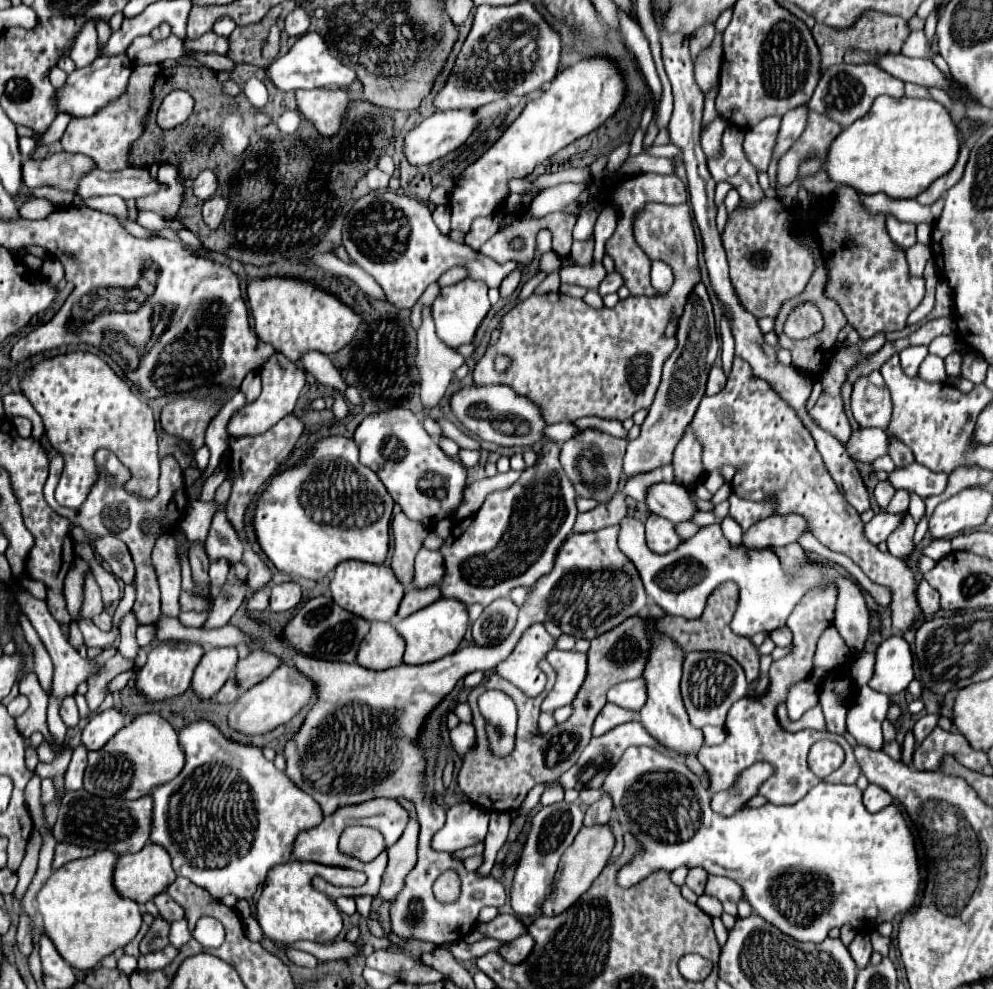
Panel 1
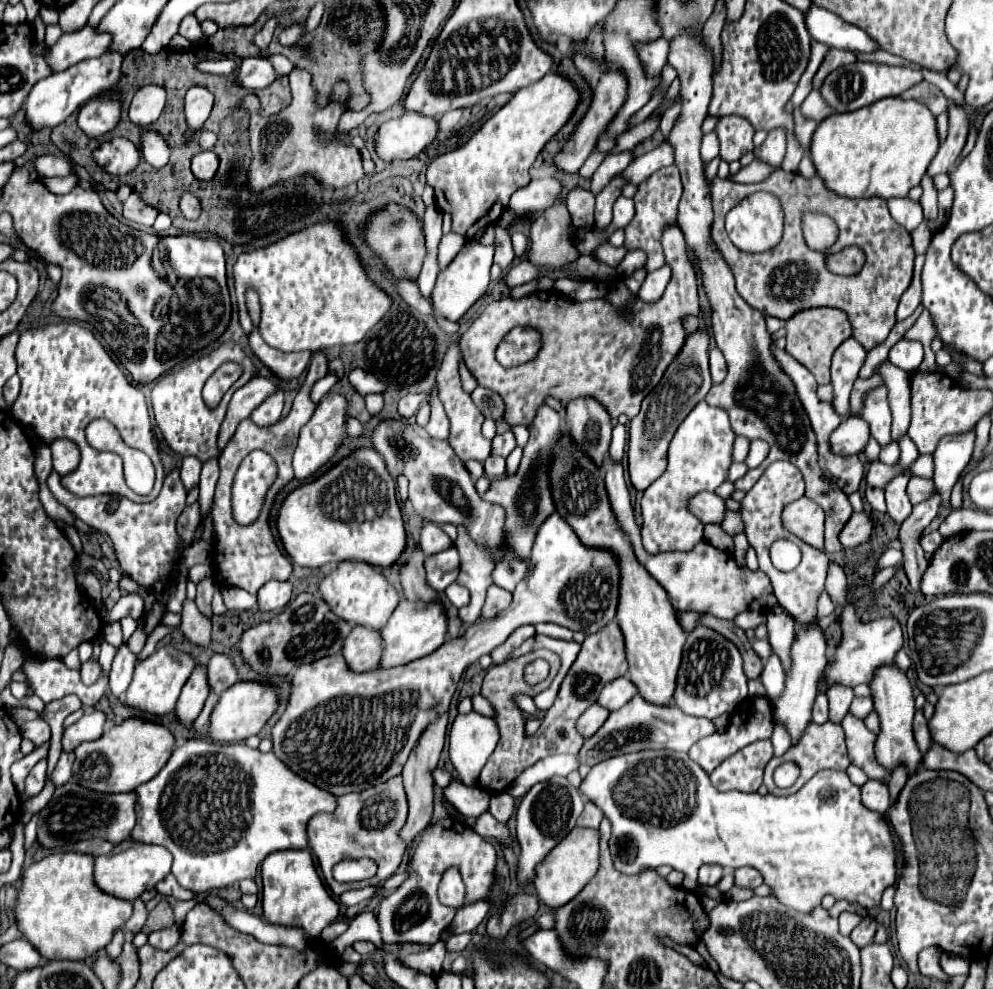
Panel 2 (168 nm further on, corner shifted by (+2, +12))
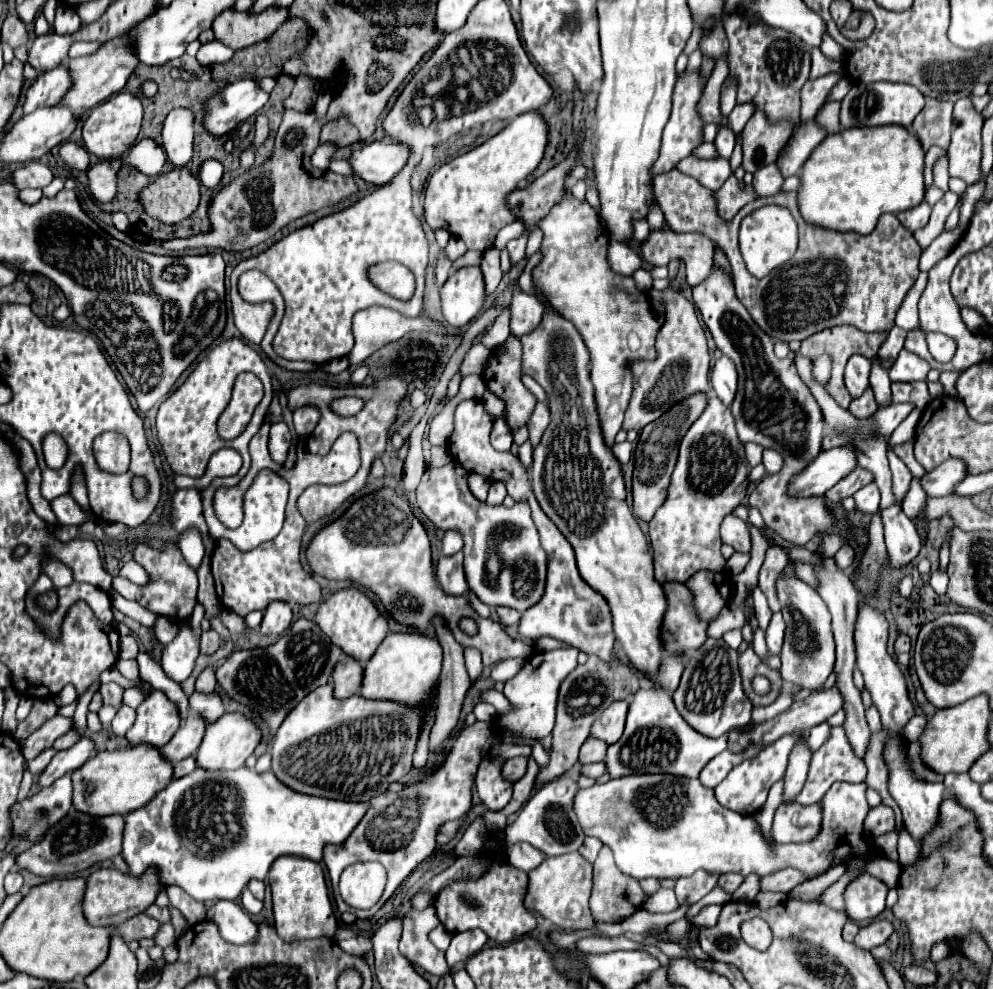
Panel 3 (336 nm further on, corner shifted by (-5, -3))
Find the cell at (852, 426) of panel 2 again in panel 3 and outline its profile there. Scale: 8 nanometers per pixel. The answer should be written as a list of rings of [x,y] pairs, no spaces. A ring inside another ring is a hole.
[[[842,444],[822,450],[818,458],[792,480],[792,492],[796,496],[820,496],[832,488],[838,480],[848,476],[858,466],[858,450],[854,444]]]

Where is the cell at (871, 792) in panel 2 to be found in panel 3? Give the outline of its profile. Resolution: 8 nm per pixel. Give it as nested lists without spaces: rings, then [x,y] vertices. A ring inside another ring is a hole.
[[[878,804],[874,808],[870,808],[866,820],[864,820],[864,832],[870,840],[878,838],[880,834],[886,834],[894,830],[894,812],[890,806]]]

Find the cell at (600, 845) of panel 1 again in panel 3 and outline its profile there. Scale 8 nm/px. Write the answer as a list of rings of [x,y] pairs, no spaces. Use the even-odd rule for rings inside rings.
[[[572,852],[568,856],[556,856],[552,860],[544,860],[538,868],[534,868],[530,874],[528,894],[526,894],[526,906],[528,910],[536,910],[546,920],[554,922],[558,928],[566,931],[592,930],[594,920],[588,908],[588,900],[592,894],[592,864],[584,860],[580,852]]]

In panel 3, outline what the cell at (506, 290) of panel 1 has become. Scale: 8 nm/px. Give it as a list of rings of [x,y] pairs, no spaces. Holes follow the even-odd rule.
[[[538,227],[534,228],[530,232],[526,246],[527,258],[529,258],[532,254],[534,254],[540,249],[542,239],[543,239],[543,233]]]

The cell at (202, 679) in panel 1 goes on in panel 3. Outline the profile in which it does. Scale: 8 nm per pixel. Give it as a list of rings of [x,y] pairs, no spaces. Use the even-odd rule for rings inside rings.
[[[188,716],[178,732],[172,736],[172,740],[162,748],[162,754],[170,760],[170,762],[178,762],[182,758],[188,758],[190,754],[194,754],[204,738],[204,730],[206,730],[206,720],[202,716]]]

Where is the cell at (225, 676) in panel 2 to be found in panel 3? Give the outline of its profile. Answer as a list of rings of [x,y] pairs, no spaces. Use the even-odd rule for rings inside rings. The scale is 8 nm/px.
[[[194,692],[188,700],[192,712],[204,716],[208,722],[216,722],[224,714],[224,702],[218,692]]]

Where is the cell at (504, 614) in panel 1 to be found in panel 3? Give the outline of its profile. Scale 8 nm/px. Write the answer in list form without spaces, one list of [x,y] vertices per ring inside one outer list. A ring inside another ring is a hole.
[[[498,606],[496,608],[498,614],[498,622],[500,624],[518,624],[520,622],[520,612],[514,608],[506,608],[506,606]]]

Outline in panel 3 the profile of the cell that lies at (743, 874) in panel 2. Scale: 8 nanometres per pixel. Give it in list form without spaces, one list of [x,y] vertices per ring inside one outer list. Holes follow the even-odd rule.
[[[788,868],[784,872],[776,872],[776,876],[764,876],[760,880],[760,890],[762,892],[790,892],[796,884],[804,882],[804,876],[800,872]]]

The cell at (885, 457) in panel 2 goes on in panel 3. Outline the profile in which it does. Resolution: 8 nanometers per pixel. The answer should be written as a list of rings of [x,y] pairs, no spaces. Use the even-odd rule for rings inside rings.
[[[912,478],[912,484],[910,484],[908,492],[904,494],[904,502],[902,502],[904,514],[908,518],[916,518],[920,514],[920,510],[924,508],[924,498],[926,498],[926,492],[920,484],[920,478]]]

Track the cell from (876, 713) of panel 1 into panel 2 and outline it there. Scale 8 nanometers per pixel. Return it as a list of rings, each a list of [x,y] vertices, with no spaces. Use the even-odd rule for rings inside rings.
[[[855,697],[851,703],[851,711],[855,717],[865,719],[865,715],[873,711],[873,701],[869,697]]]

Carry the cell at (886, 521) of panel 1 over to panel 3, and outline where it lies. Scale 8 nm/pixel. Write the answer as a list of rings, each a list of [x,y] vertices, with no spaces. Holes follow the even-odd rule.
[[[844,544],[844,546],[842,546],[838,552],[836,552],[834,560],[836,560],[838,568],[848,568],[848,566],[854,562],[854,556],[856,556],[854,548],[852,548],[850,544]]]

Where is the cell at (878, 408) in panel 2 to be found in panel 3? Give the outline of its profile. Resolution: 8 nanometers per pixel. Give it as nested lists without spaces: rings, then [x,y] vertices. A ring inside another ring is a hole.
[[[888,448],[888,462],[890,462],[890,470],[892,470],[892,476],[894,476],[894,492],[898,496],[898,500],[904,498],[904,488],[908,488],[910,480],[912,480],[912,474],[910,470],[906,468],[906,464],[896,456],[894,448]]]

